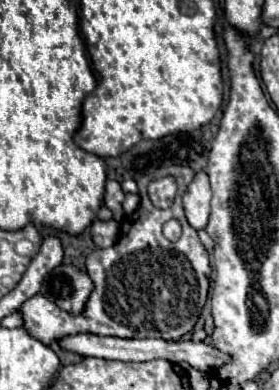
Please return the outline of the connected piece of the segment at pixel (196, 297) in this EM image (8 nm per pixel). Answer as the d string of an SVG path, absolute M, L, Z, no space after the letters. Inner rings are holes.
M167 167L159 169L153 177L141 177L137 181L141 191L141 203L131 215L123 217L115 245L107 249L93 249L87 255L85 265L95 287L89 295L89 301L85 303L85 309L79 315L73 315L59 309L53 301L37 293L21 307L25 319L23 327L45 345L79 333L95 333L123 339L157 337L165 341L177 341L187 335L201 315L211 275L209 253L201 245L197 231L189 227L181 207L181 195L185 193L193 177L195 173L189 167ZM165 175L173 175L177 179L177 195L173 205L163 211L151 203L147 195L147 185L153 179L161 179ZM169 219L177 219L183 227L181 239L177 241L169 241L163 235L163 225Z

